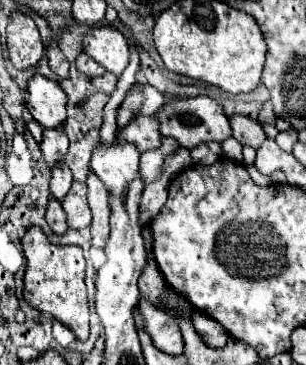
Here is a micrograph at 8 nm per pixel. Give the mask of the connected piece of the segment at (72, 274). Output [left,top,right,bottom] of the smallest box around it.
[22,226,88,340]

